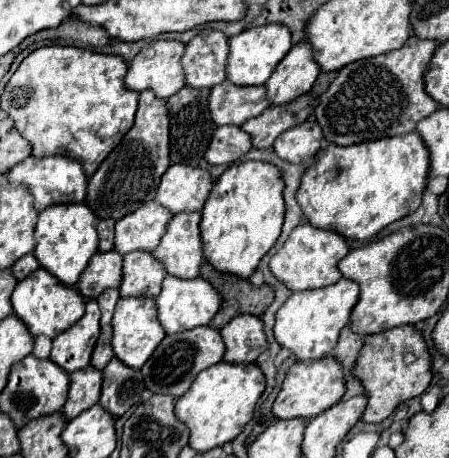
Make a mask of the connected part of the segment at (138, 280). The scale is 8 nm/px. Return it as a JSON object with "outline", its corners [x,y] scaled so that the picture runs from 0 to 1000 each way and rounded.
{"outline":[[[303,546],[276,559],[276,611],[267,620],[272,646],[339,646],[347,651],[361,633],[370,590],[361,572],[325,546]]]}

